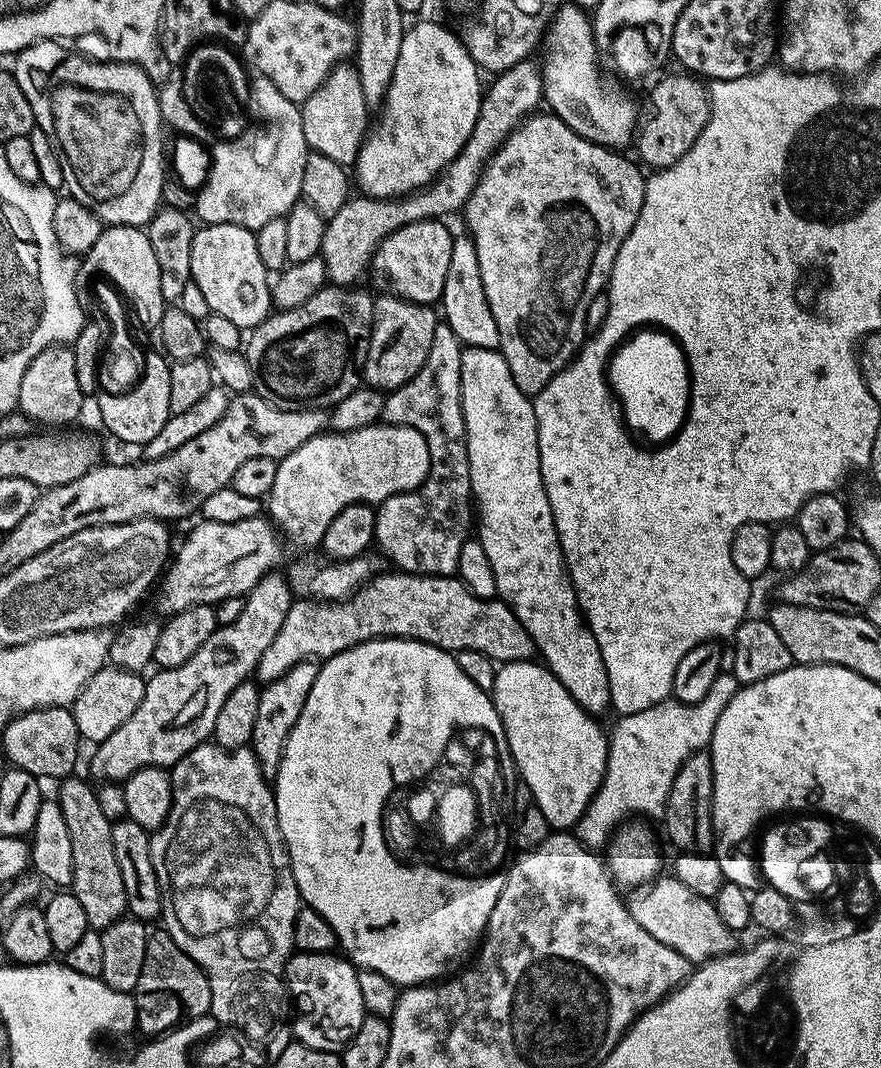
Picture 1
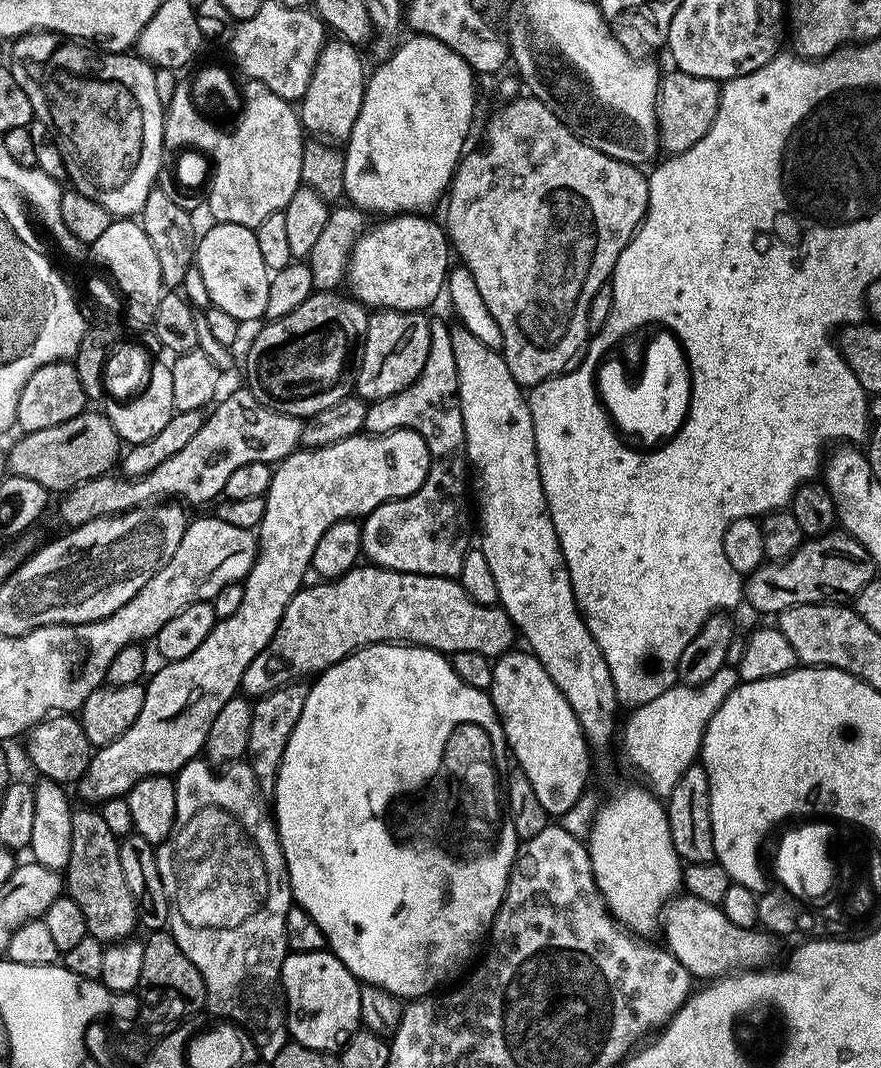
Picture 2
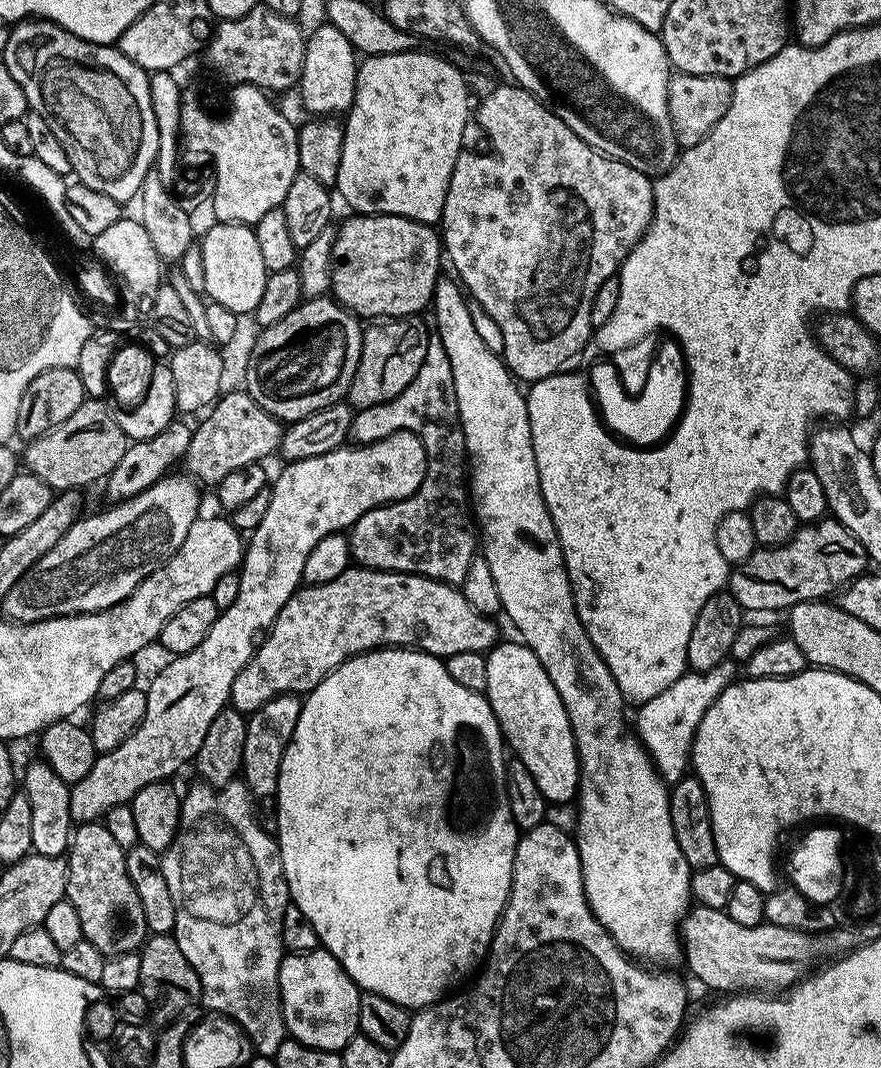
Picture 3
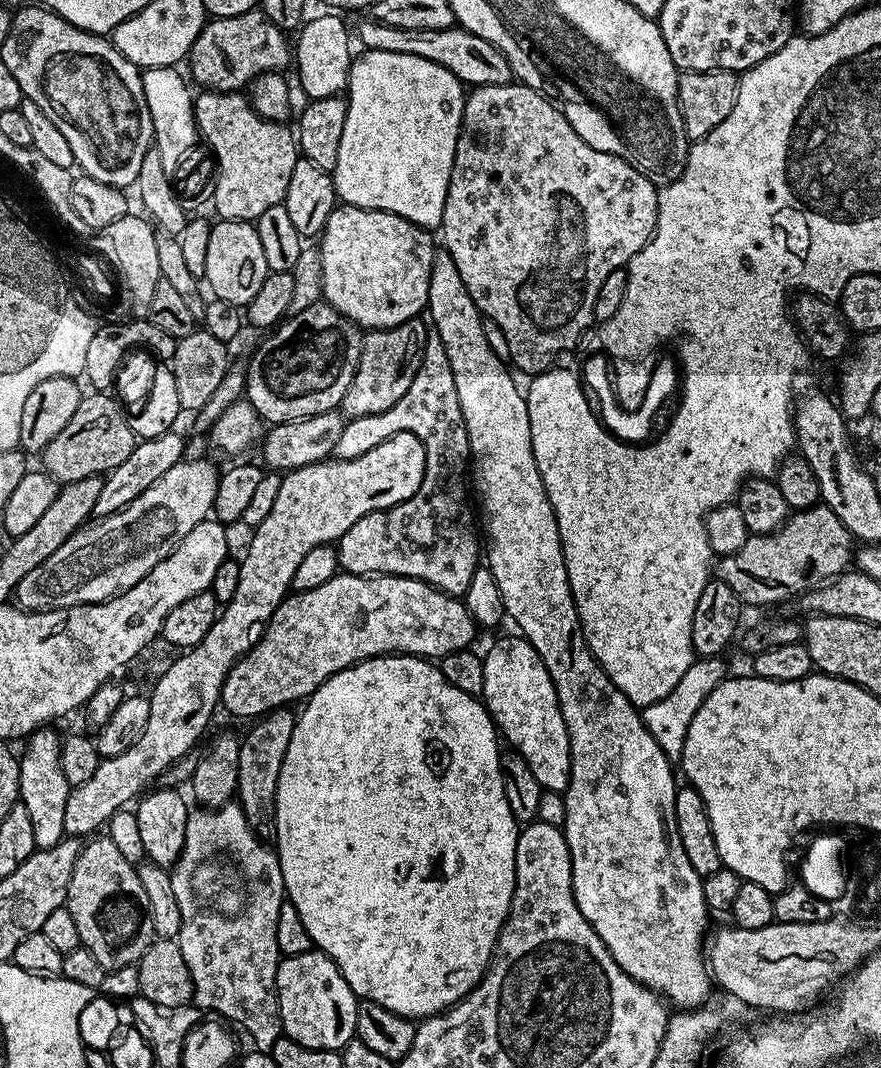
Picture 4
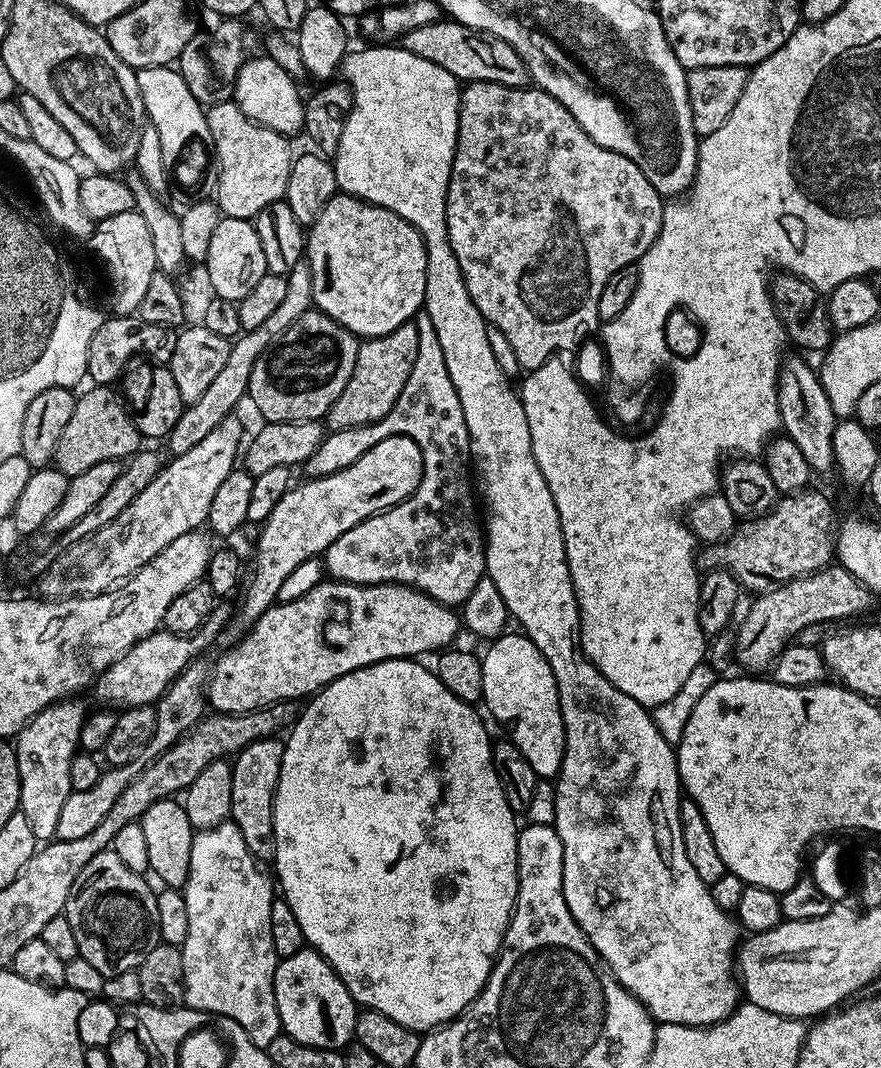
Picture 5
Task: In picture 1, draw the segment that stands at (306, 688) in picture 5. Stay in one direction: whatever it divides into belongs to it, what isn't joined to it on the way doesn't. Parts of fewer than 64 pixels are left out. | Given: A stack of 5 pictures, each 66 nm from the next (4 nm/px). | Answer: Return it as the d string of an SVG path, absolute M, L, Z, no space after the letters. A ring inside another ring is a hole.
M399 570L391 571L385 576L373 576L353 596L347 596L344 600L293 599L286 614L286 622L282 622L282 630L274 634L274 642L266 646L258 662L255 679L261 685L269 684L282 678L282 674L286 674L290 666L298 666L298 662L323 662L328 657L342 650L350 650L367 640L421 640L453 654L462 650L482 650L482 654L497 662L530 660L537 655L536 644L530 634L526 634L526 626L518 622L514 609L508 607L503 600L478 598L456 576L422 576Z

